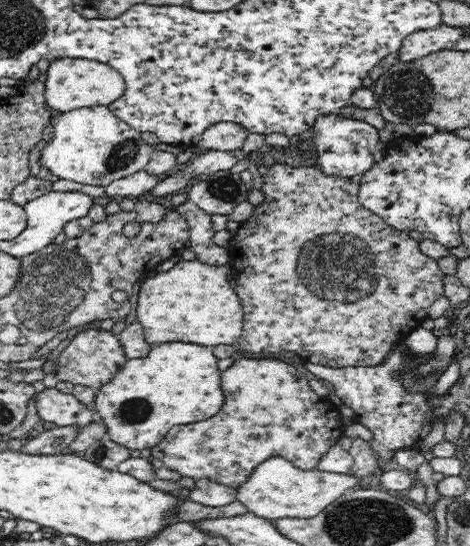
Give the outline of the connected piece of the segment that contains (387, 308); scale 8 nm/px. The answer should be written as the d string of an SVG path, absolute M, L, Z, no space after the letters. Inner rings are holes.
M276 164L262 177L265 195L263 204L255 210L245 222L232 234L227 252L230 257L229 266L233 270L237 286L235 292L243 300L242 307L245 312L243 334L239 338L241 349L249 354L293 352L304 362L320 364L329 368L343 367L370 367L375 366L387 358L393 344L402 342L406 336L420 326L428 318L429 306L444 295L445 275L439 268L438 260L421 252L419 242L410 238L407 231L399 231L386 224L377 214L374 214L359 203L359 182L353 182L345 176L331 176L325 174L321 167L316 165L295 167L291 164Z

